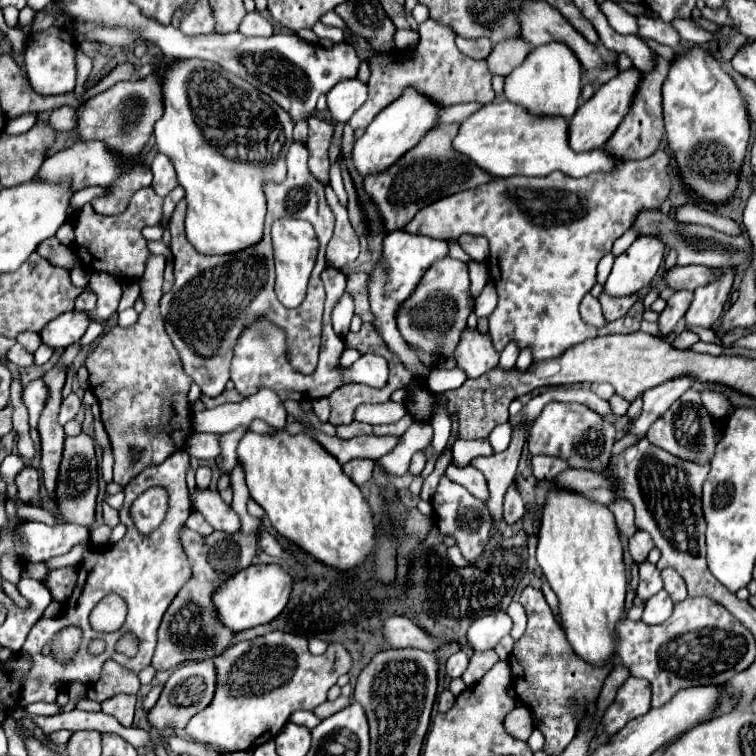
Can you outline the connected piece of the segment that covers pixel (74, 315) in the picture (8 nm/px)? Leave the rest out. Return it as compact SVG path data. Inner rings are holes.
M71 310L71 312L65 312L63 316L51 320L41 330L41 338L51 348L67 348L85 334L89 324L91 324L91 316L87 312Z

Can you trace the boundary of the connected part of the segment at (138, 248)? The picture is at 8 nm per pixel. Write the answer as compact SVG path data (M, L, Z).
M141 188L133 194L131 204L123 214L117 216L101 216L93 210L91 204L85 204L77 214L75 214L75 246L77 246L77 256L83 262L83 266L97 270L97 272L107 272L119 280L139 280L145 270L145 260L149 256L149 248L145 238L141 236L141 230L145 226L159 224L163 220L163 198L155 194L155 190Z

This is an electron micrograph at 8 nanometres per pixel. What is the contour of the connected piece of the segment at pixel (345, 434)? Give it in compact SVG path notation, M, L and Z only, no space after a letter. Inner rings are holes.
M351 422L351 424L341 424L337 426L337 436L339 438L355 438L361 434L371 434L371 426L363 422Z

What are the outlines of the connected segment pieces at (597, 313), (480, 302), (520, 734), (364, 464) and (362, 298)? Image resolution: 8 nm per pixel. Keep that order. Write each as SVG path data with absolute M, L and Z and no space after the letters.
M585 294L583 300L581 300L581 318L583 318L583 322L593 324L597 328L605 326L605 320L603 320L603 314L601 314L601 304L591 294Z
M489 282L483 292L475 298L475 308L473 312L481 318L481 316L489 316L493 310L495 310L495 304L497 304L497 292L495 292L495 286Z
M513 708L503 722L505 730L509 736L513 736L515 740L523 740L527 742L533 728L531 728L531 718L529 718L529 710L527 708Z
M357 458L357 460L349 460L343 466L343 472L357 484L363 486L365 482L369 482L373 478L373 460L365 460L365 458Z
M355 272L347 276L347 294L355 302L355 314L363 318L363 322L373 322L375 314L369 306L369 276L363 272Z

